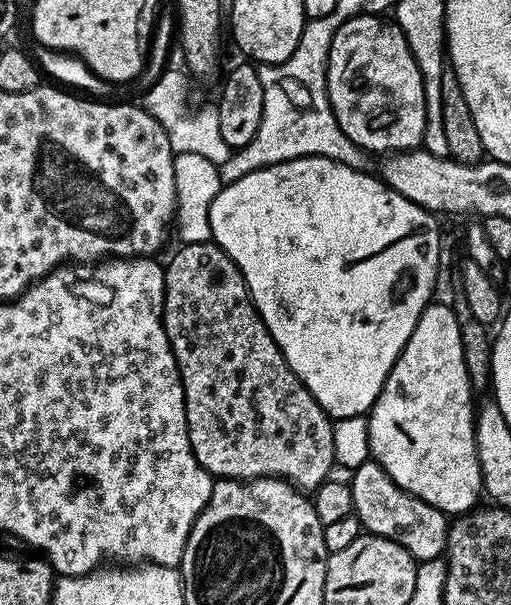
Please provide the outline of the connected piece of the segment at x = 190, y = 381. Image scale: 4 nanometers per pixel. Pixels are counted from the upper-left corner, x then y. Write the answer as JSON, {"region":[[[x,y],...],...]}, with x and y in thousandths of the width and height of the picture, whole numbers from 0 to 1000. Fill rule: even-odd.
{"region":[[[419,400],[393,403],[360,402],[342,417],[335,431],[325,431],[319,458],[323,460],[323,493],[319,494],[319,537],[323,552],[335,567],[335,577],[342,587],[342,597],[350,607],[350,623],[358,633],[358,656],[362,658],[362,691],[366,693],[366,716],[378,750],[386,764],[405,779],[415,790],[432,793],[509,793],[521,787],[536,787],[544,792],[575,800],[587,810],[614,810],[640,792],[644,774],[656,767],[652,750],[652,694],[640,686],[636,676],[605,651],[605,645],[581,625],[581,618],[566,605],[566,598],[550,585],[542,565],[526,552],[511,519],[491,498],[491,484],[483,479],[483,468],[472,453],[472,446],[432,413],[432,407]]]}

